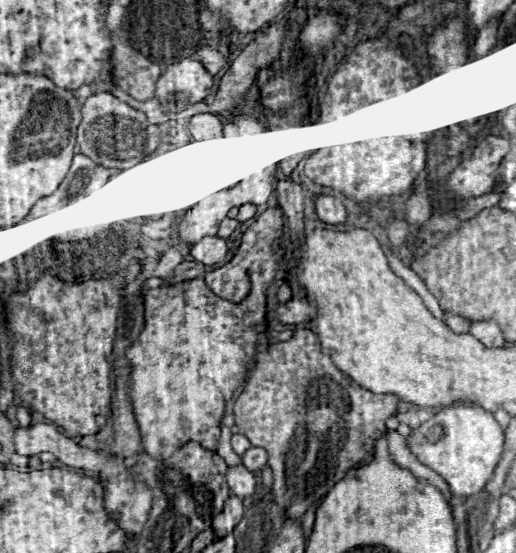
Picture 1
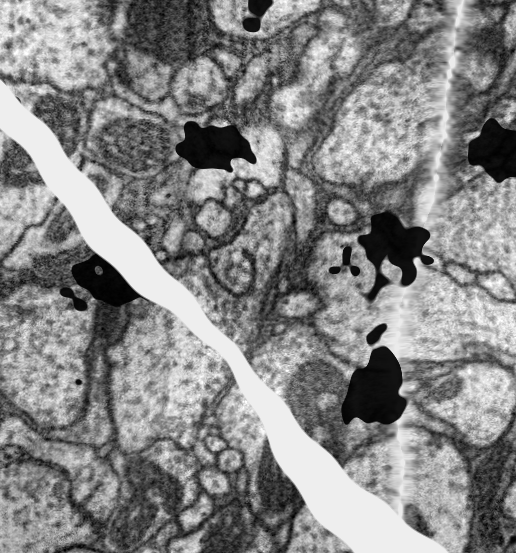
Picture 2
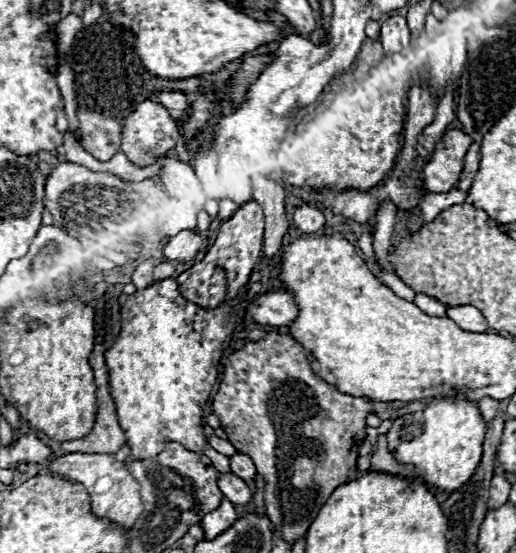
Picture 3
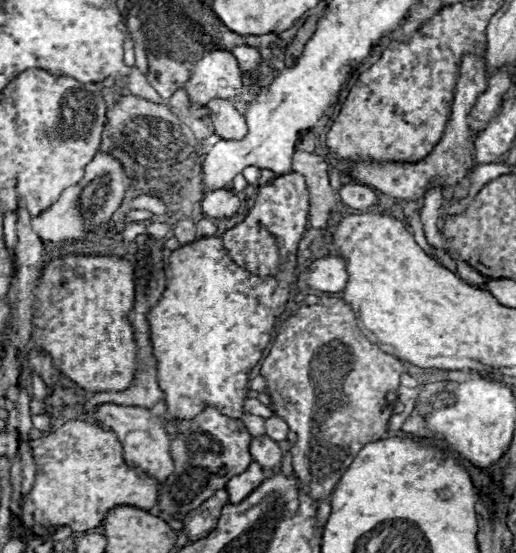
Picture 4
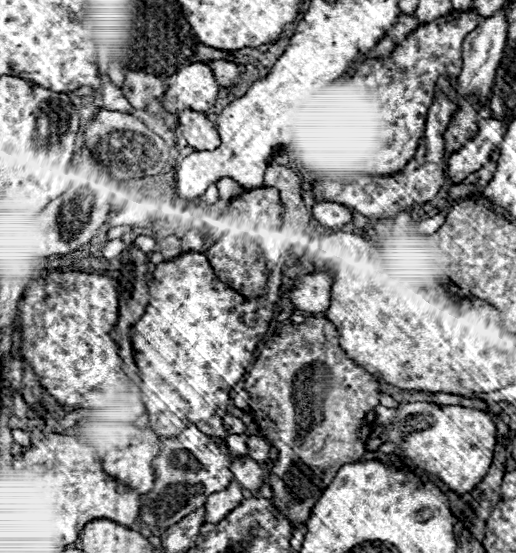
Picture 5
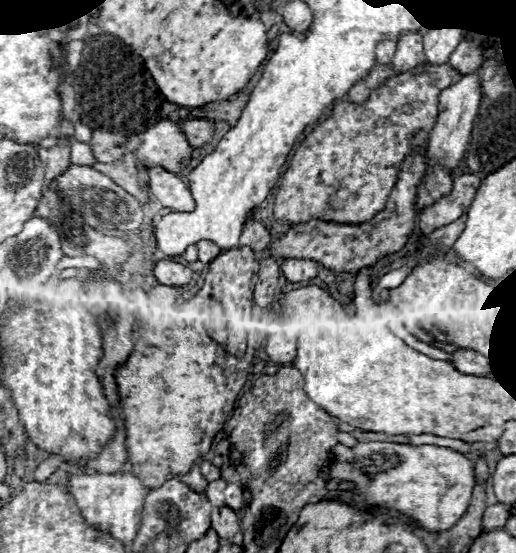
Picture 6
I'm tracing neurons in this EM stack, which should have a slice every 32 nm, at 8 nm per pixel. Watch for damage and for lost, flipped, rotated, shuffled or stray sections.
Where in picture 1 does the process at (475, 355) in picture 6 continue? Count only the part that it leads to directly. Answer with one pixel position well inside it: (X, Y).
(488, 331)

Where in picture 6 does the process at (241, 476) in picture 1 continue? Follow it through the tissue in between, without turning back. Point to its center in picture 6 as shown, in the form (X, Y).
(226, 523)

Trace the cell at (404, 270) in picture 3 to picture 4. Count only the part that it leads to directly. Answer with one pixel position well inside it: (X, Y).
(506, 234)

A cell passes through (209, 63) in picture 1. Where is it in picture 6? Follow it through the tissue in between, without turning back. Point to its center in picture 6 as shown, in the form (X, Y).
(198, 133)

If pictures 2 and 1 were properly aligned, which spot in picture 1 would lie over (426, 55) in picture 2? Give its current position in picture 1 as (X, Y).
(396, 34)

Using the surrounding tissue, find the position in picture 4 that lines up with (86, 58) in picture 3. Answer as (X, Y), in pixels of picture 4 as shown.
(159, 4)

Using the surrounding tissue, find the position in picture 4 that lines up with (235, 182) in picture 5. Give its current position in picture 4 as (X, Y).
(263, 168)

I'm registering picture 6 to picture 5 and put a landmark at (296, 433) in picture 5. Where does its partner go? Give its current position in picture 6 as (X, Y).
(265, 477)

